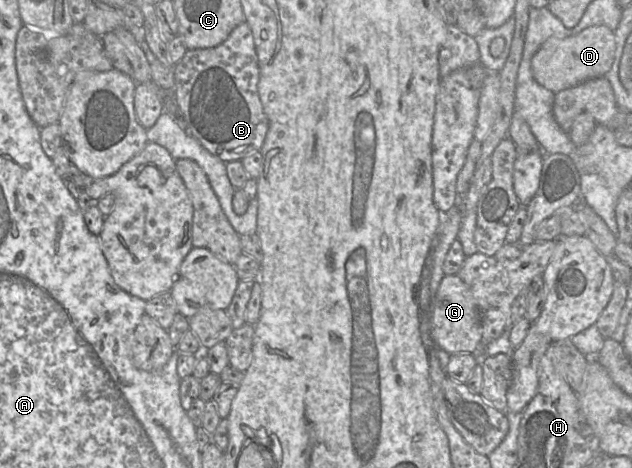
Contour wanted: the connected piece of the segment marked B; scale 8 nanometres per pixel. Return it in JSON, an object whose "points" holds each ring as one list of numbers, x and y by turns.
{"points":[[246,21,237,26,222,44,214,48,187,50,174,66,173,73,173,105,177,106,185,130,207,151,225,163,241,160,252,152,260,151,268,132,269,121,258,93,259,62,253,34]]}

